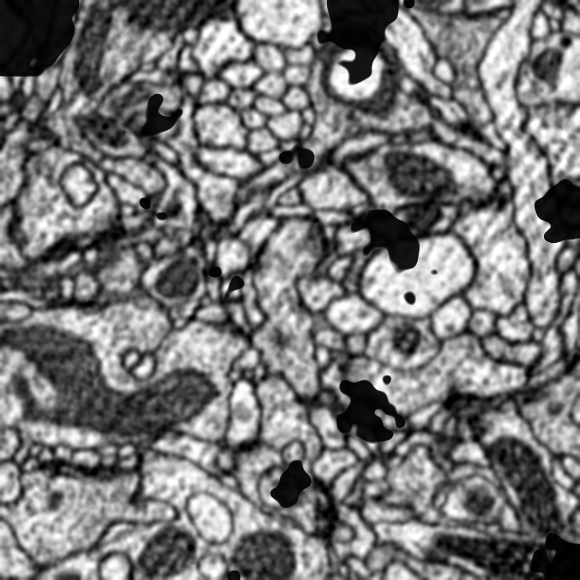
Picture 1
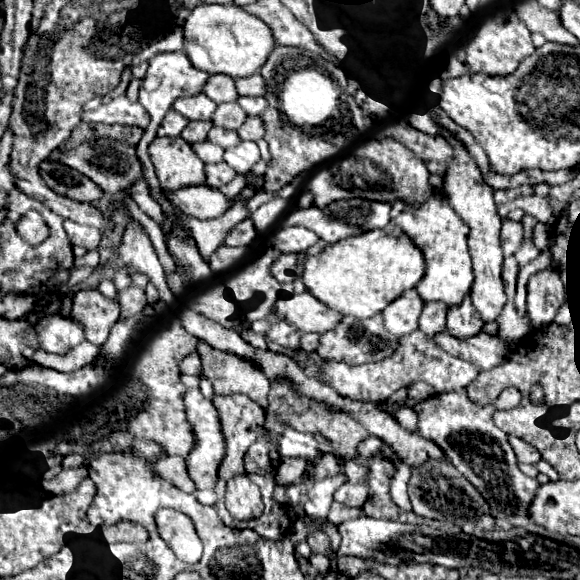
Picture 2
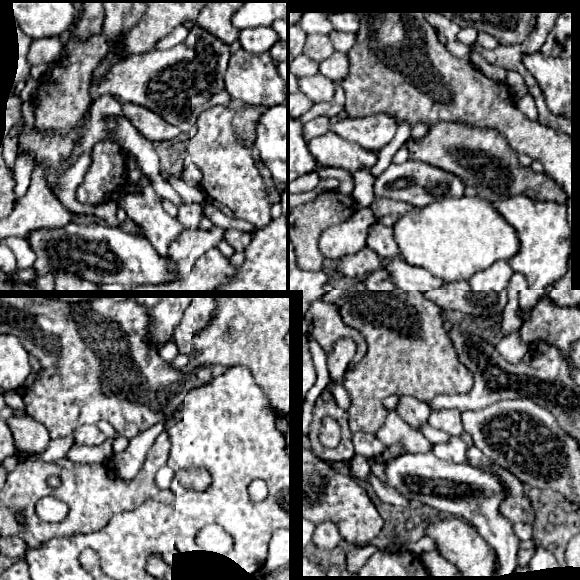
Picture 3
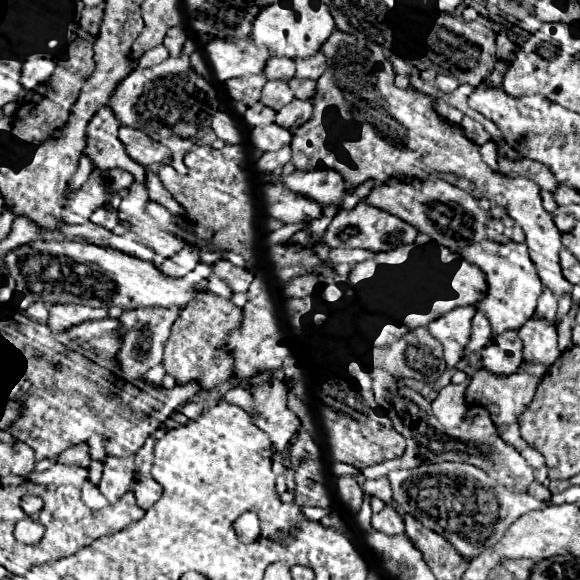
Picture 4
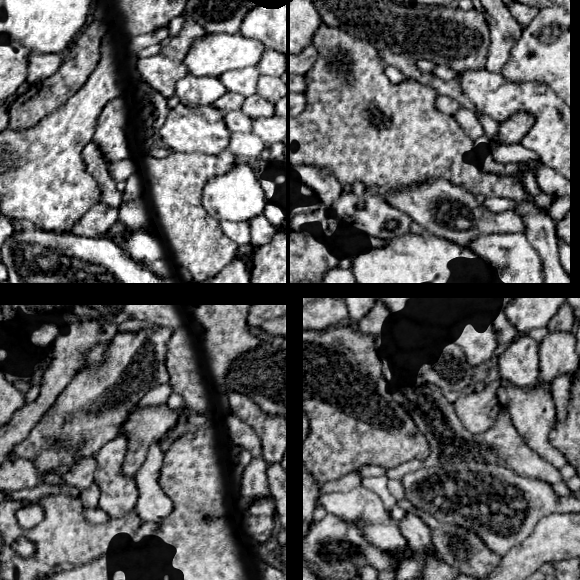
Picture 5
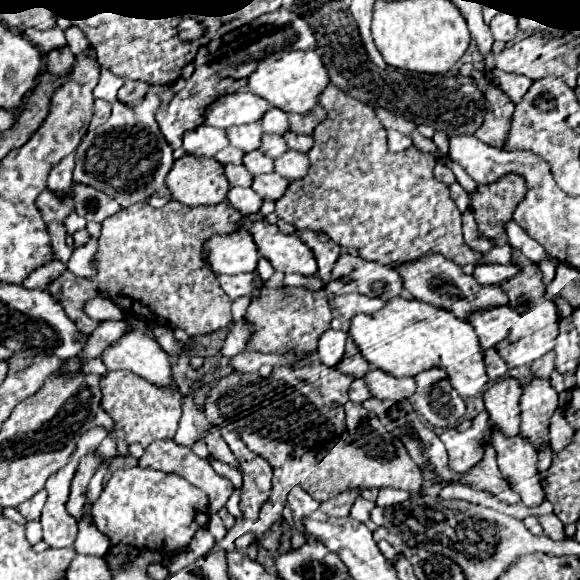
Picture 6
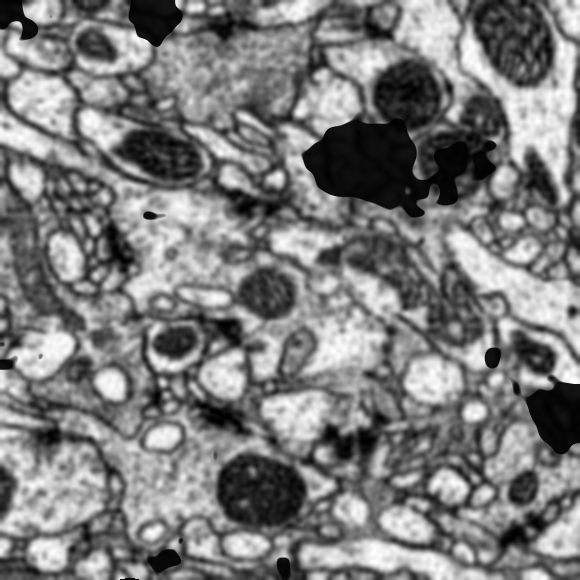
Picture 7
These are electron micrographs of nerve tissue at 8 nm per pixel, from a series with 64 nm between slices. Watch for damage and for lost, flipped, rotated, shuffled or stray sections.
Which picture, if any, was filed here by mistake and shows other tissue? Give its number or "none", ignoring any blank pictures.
7

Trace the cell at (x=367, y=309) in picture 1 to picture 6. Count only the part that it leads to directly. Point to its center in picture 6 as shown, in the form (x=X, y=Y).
(x=385, y=387)

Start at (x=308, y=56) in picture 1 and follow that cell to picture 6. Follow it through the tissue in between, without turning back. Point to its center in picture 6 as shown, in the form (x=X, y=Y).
(x=301, y=124)

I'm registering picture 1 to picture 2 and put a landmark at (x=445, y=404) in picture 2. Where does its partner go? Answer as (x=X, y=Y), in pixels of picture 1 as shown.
(x=490, y=411)

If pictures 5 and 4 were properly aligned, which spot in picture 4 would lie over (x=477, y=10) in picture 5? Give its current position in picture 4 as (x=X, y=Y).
(x=483, y=20)

